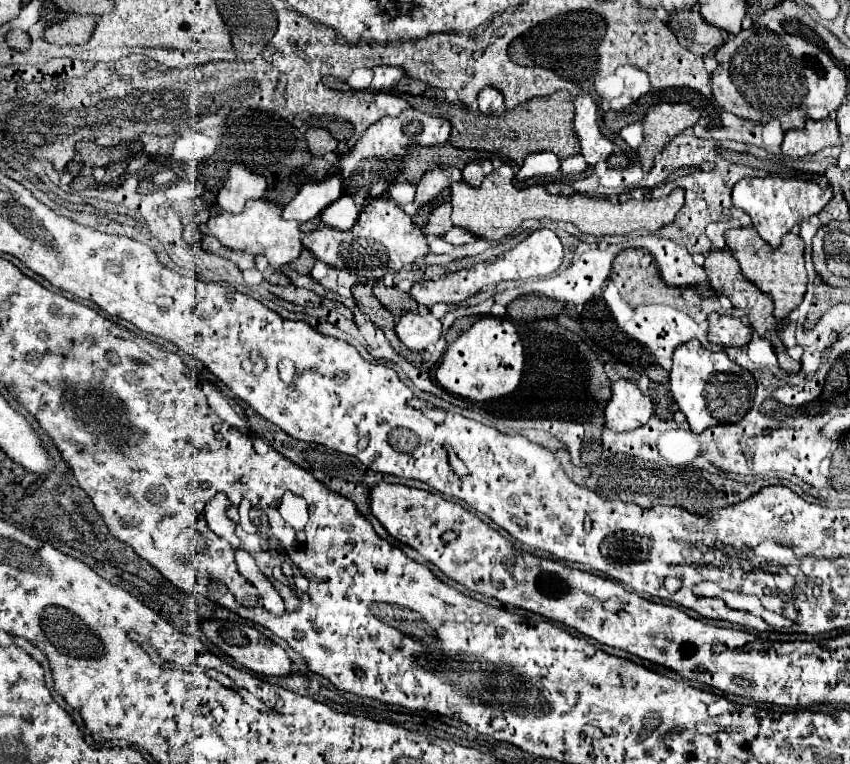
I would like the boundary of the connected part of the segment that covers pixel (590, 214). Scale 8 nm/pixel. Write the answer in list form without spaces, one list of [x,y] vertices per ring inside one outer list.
[[[503,165],[499,171],[489,173],[483,179],[479,189],[473,189],[465,181],[451,185],[451,205],[453,205],[453,225],[463,227],[481,239],[503,239],[511,235],[521,221],[525,219],[549,219],[549,221],[565,221],[573,223],[581,233],[587,235],[625,235],[637,229],[659,231],[663,225],[669,225],[677,211],[683,207],[683,189],[675,189],[671,195],[661,199],[627,199],[623,203],[611,203],[607,197],[591,197],[591,195],[571,195],[571,197],[555,197],[549,195],[543,187],[531,185],[525,189],[517,189],[513,185],[513,169]]]

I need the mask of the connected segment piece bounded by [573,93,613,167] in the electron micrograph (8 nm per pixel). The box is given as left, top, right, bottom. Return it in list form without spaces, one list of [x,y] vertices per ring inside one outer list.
[[[581,93],[573,99],[575,105],[575,133],[581,141],[581,155],[587,165],[597,165],[599,161],[607,161],[613,153],[613,143],[605,139],[597,125],[597,103],[591,95]]]

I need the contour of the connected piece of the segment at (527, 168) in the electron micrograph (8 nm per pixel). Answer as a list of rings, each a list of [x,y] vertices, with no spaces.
[[[541,151],[541,153],[531,153],[525,161],[523,167],[517,173],[519,181],[527,181],[533,177],[549,177],[559,171],[561,161],[557,159],[555,153],[551,151]]]

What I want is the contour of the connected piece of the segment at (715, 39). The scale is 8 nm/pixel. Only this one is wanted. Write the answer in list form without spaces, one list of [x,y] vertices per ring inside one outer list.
[[[697,11],[671,15],[671,29],[677,33],[679,43],[699,57],[715,51],[725,41],[723,33],[715,27],[705,25],[703,17]]]

